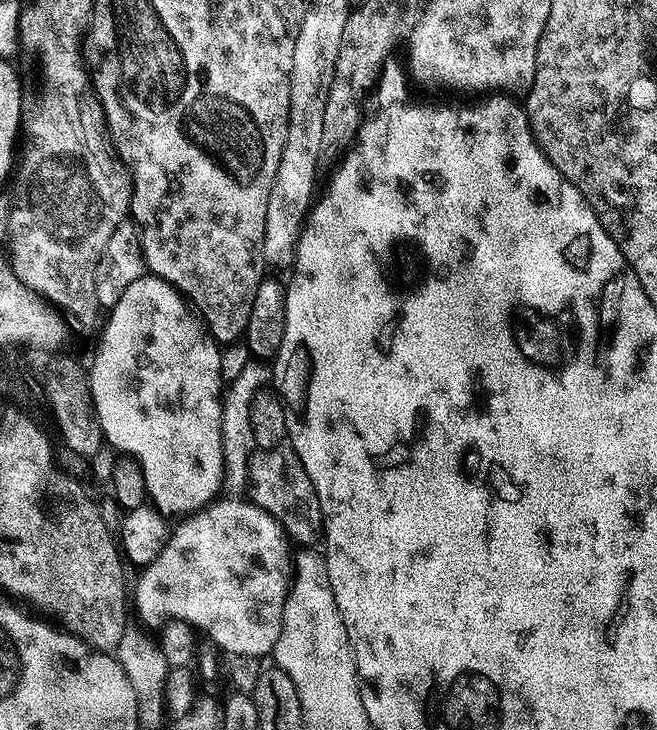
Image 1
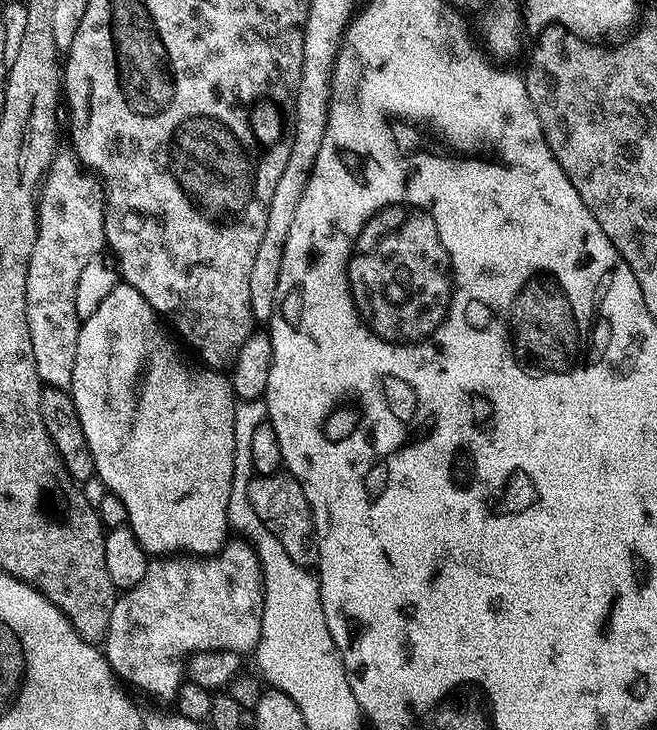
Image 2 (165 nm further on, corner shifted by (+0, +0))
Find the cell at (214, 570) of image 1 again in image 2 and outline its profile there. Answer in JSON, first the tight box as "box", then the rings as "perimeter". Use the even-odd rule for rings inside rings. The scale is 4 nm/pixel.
{"box":[102,539,264,702],"perimeter":[[[243,539],[225,543],[209,558],[156,558],[149,563],[146,578],[142,578],[138,586],[117,595],[102,651],[112,671],[125,685],[133,684],[148,696],[172,702],[180,693],[180,685],[185,683],[186,661],[196,653],[220,652],[225,648],[247,654],[255,649],[260,640],[263,605],[264,579],[260,576],[260,563],[256,552]]]}

